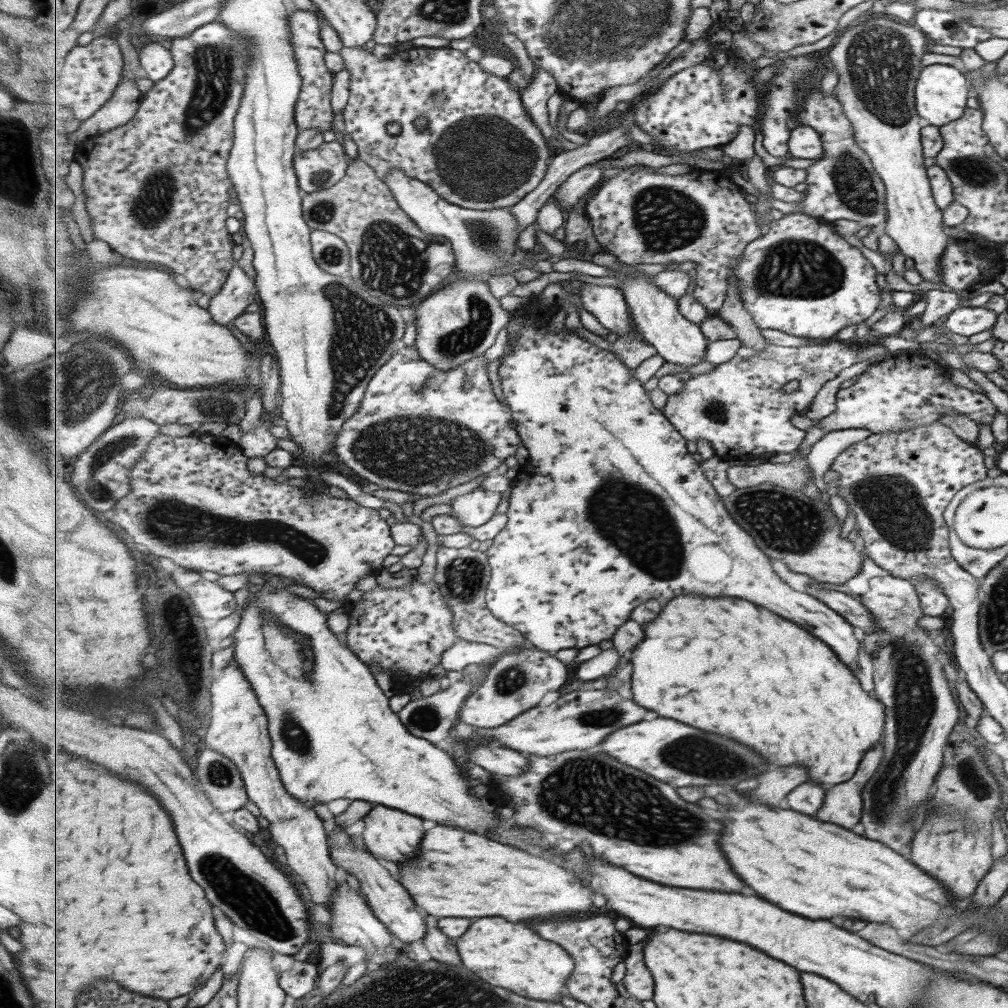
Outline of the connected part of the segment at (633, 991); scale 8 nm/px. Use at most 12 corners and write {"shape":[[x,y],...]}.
{"shape":[[645,942],[630,946],[623,983],[631,997],[654,1000],[655,979],[645,966]]}

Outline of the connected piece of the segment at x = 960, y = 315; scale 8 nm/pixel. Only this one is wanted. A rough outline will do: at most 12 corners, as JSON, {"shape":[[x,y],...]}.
{"shape":[[957,307],[940,323],[953,334],[976,336],[996,322],[985,307]]}

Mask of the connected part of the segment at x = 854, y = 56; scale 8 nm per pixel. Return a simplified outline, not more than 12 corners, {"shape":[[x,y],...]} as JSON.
{"shape":[[877,13],[827,58],[884,184],[882,233],[943,286],[914,107],[929,40]]}

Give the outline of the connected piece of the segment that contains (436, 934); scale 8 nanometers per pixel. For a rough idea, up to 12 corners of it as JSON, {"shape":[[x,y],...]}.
{"shape":[[437,918],[429,920],[423,939],[435,960],[462,966],[455,939],[439,930]]}

